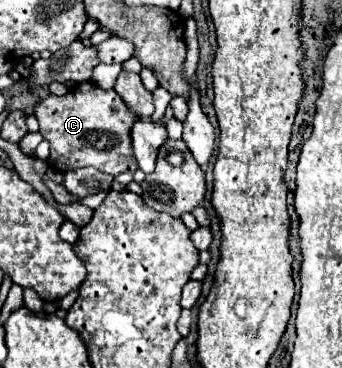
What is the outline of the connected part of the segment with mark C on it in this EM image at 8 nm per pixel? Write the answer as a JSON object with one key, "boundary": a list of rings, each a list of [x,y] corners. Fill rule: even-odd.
{"boundary":[[[93,82],[77,84],[65,96],[49,94],[35,106],[39,120],[39,132],[51,144],[47,164],[59,172],[73,168],[93,166],[105,174],[117,176],[121,172],[135,172],[137,162],[133,160],[129,132],[137,116],[125,106],[115,90],[101,90]]]}

